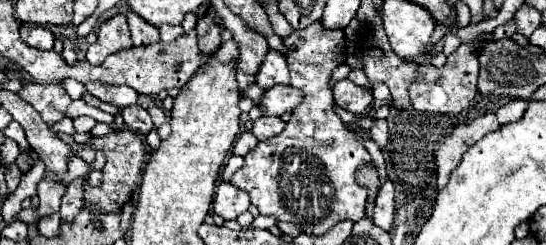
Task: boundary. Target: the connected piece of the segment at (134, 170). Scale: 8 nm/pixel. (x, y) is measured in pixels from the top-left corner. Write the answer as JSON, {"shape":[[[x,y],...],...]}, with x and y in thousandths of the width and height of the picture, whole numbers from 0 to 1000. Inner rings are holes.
{"shape":[[[205,535],[198,559],[172,559],[172,584],[154,592],[158,608],[183,608],[194,633],[194,673],[190,673],[190,739],[183,763],[161,763],[158,747],[158,780],[154,780],[154,812],[158,829],[172,829],[179,845],[187,845],[187,861],[201,869],[201,861],[216,861],[245,788],[256,722],[260,722],[260,682],[267,657],[267,592],[260,551],[245,543],[245,535]]]}

